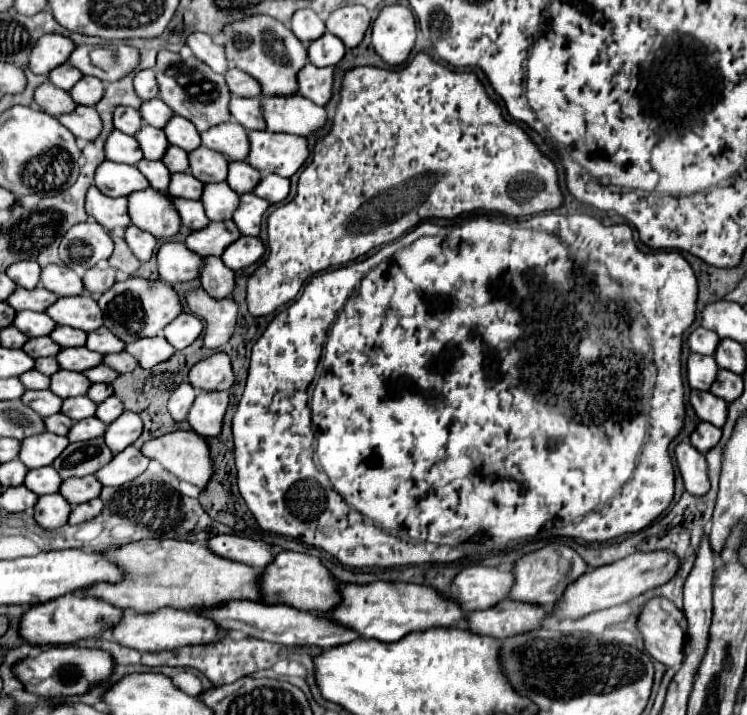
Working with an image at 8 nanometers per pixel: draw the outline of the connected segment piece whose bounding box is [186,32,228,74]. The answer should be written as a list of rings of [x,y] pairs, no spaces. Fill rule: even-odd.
[[[192,32],[186,38],[186,46],[190,46],[190,50],[194,52],[194,56],[202,62],[206,62],[214,72],[224,74],[228,64],[226,64],[226,56],[224,56],[224,46],[214,44],[212,38],[208,34],[202,32]]]

